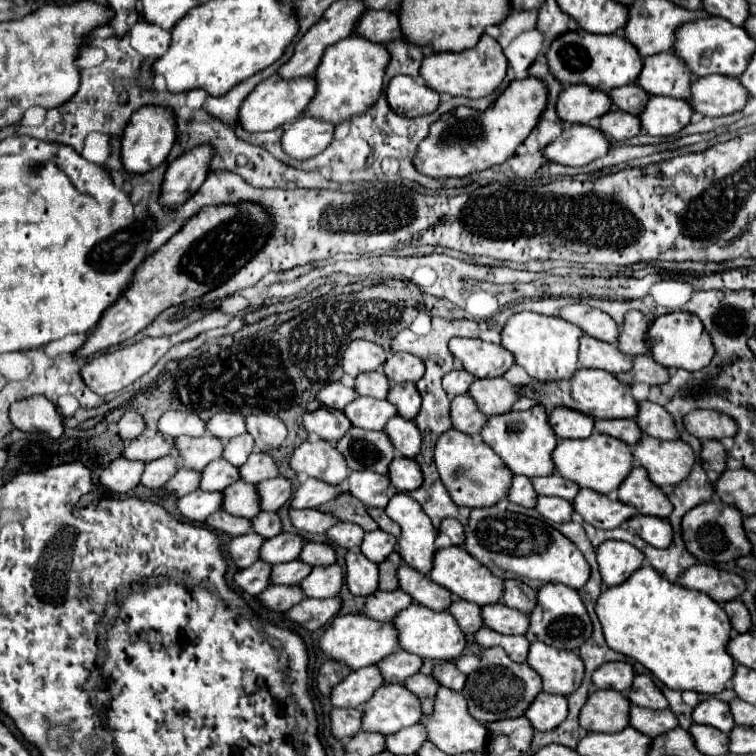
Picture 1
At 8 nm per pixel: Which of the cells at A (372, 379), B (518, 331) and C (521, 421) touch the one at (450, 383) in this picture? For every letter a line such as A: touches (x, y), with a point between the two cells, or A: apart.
A: apart
B: apart
C: apart

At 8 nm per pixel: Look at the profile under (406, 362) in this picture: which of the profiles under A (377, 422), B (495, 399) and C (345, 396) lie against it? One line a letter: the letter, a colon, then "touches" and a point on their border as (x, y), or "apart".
A: apart
B: apart
C: apart

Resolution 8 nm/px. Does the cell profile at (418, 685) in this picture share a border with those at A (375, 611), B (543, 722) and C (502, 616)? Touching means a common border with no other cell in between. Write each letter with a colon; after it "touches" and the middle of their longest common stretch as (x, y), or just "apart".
A: apart
B: apart
C: apart

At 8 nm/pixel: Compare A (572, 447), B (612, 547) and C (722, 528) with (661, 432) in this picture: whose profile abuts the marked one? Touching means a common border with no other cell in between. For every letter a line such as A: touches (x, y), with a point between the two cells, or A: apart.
A: apart
B: apart
C: apart

